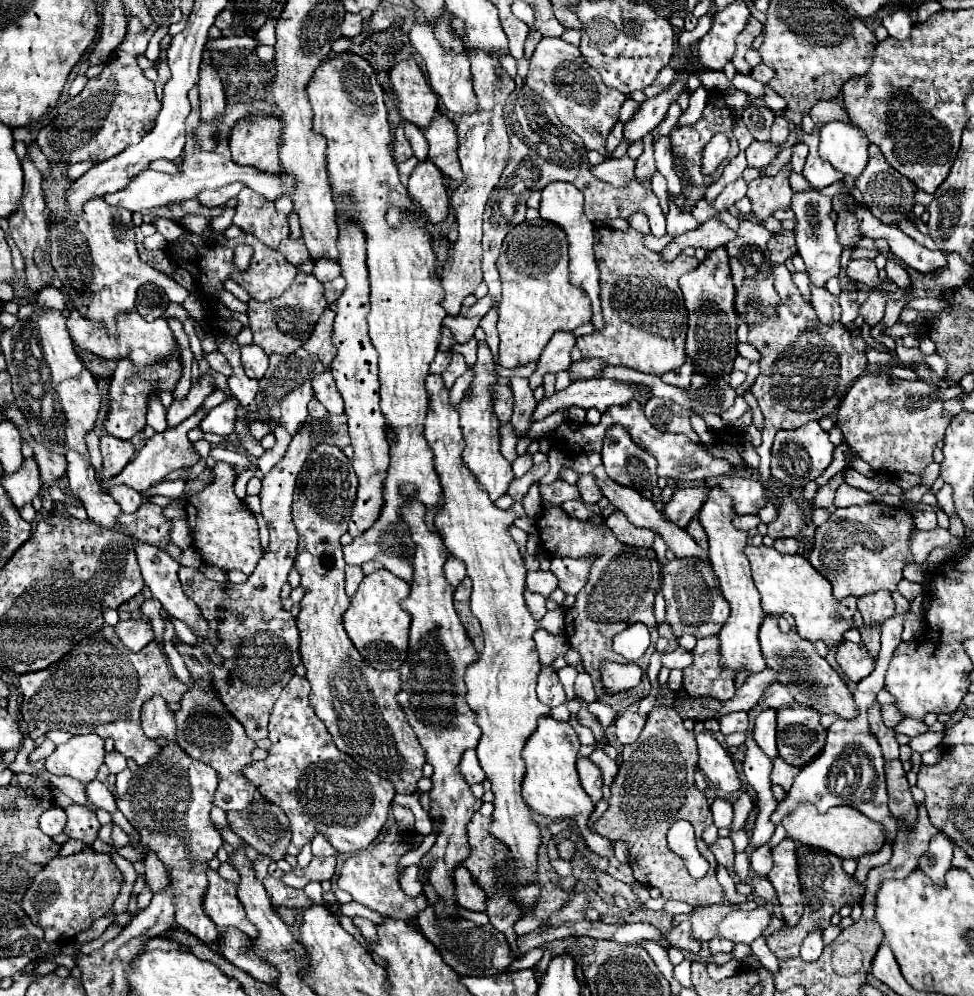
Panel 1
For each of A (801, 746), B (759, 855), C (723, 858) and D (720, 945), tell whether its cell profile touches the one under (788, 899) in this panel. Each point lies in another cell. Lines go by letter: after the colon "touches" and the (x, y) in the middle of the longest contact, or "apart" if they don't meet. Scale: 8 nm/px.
A: apart
B: touches (772, 862)
C: apart
D: apart

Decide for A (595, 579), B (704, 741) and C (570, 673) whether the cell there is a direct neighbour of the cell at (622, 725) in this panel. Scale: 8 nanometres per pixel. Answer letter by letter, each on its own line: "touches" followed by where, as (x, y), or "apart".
A: touches (624, 710)
B: apart
C: apart

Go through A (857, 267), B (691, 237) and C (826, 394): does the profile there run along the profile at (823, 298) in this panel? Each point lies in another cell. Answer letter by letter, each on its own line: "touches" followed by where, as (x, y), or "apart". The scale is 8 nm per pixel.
A: apart
B: apart
C: touches (820, 320)

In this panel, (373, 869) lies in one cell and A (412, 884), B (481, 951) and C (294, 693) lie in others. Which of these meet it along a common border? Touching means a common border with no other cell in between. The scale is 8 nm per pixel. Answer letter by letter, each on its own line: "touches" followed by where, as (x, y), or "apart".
A: touches (403, 890)
B: touches (421, 910)
C: touches (358, 851)

